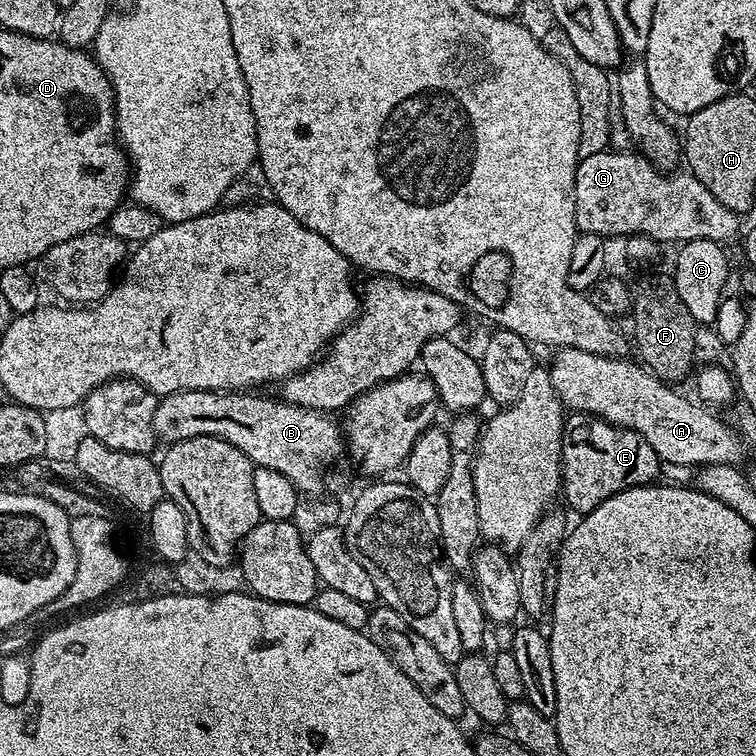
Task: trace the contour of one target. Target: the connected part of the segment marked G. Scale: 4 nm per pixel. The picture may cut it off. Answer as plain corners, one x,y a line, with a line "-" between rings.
605,150
598,154
583,157
576,166
576,181
574,182
574,218
580,232
599,232
605,238
620,236
627,238
633,235
646,235
657,242
676,240
714,240
725,242
741,235
741,217
730,211
698,178
687,170
665,170
655,168
645,156
636,150

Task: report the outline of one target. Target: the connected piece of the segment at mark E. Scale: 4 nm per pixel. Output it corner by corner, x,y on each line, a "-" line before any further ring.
572,412
564,421
564,433
560,443
560,483
562,500
583,514
594,510
606,498
634,486
653,483
662,469
660,455
633,428
620,428
590,416
587,412

